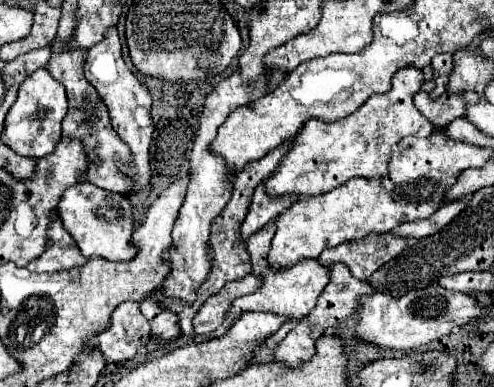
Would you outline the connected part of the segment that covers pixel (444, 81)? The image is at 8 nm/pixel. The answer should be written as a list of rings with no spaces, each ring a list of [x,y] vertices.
[[[439,54],[439,56],[435,56],[431,66],[433,66],[433,72],[435,72],[433,78],[437,82],[437,86],[431,92],[431,96],[437,98],[437,96],[441,96],[445,92],[445,86],[449,84],[449,74],[453,70],[453,54]]]

